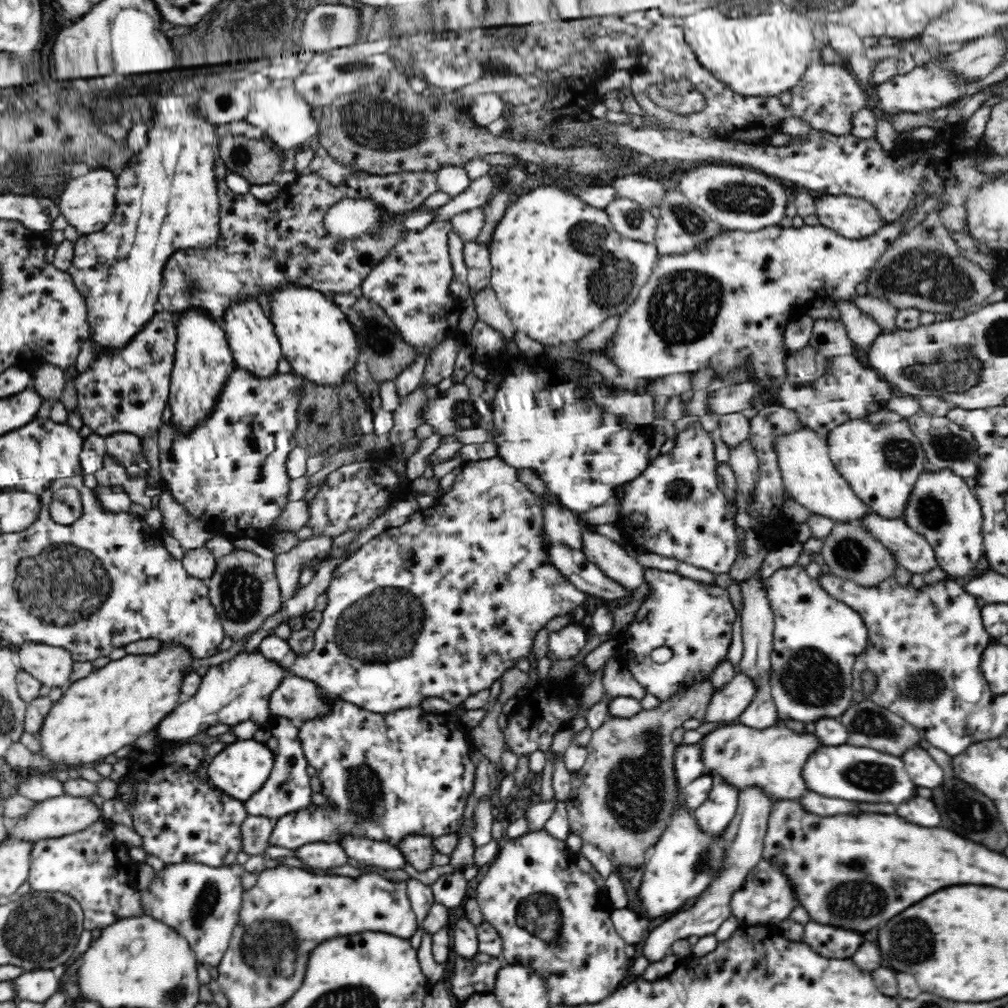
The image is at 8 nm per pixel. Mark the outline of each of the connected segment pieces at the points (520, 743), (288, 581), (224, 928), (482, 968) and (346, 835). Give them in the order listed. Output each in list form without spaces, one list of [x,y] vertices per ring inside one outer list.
[[[582,661],[569,673],[555,677],[548,675],[526,694],[516,696],[516,708],[508,715],[508,724],[503,730],[506,751],[516,755],[518,759],[528,759],[537,751],[549,752],[558,732],[565,727],[571,727],[576,716],[581,716],[585,720],[587,709],[580,707],[580,698],[584,696],[584,690],[592,681],[592,671],[583,666]]]
[[[322,533],[313,539],[303,540],[286,554],[278,554],[275,560],[275,573],[279,582],[282,600],[290,599],[294,594],[296,582],[302,572],[303,562],[318,554],[327,556],[328,550],[340,542],[340,535]]]
[[[235,861],[230,865],[211,867],[199,863],[165,866],[156,872],[146,890],[142,890],[144,914],[168,926],[183,936],[194,951],[197,962],[217,966],[228,948],[233,928],[238,922],[243,892],[244,865]]]
[[[482,953],[476,954],[476,958],[470,962],[454,956],[450,973],[452,994],[460,1004],[464,1004],[474,994],[492,992],[494,978],[502,965],[504,965],[502,958],[494,958]]]
[[[343,831],[337,838],[337,845],[348,858],[354,858],[365,866],[378,866],[378,868],[392,870],[406,863],[406,859],[400,855],[398,848],[392,843],[364,835],[354,835],[352,831]]]

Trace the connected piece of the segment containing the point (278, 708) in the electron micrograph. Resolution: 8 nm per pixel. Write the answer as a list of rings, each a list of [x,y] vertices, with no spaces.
[[[286,675],[269,692],[268,708],[272,716],[288,717],[301,723],[328,714],[330,710],[327,702],[330,697],[320,692],[313,682]]]

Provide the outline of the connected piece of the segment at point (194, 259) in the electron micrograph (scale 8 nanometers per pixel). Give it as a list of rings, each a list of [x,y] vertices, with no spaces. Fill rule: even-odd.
[[[366,171],[350,173],[345,181],[334,185],[317,174],[304,173],[293,185],[281,189],[277,197],[268,202],[256,200],[249,192],[246,194],[233,193],[224,180],[217,181],[218,196],[220,197],[220,230],[221,240],[216,249],[184,249],[170,256],[162,276],[162,287],[159,290],[159,308],[172,312],[174,316],[182,314],[190,308],[202,308],[208,315],[218,321],[223,329],[224,311],[229,304],[244,298],[258,298],[260,292],[270,294],[271,290],[286,284],[298,284],[319,290],[331,298],[332,292],[358,292],[367,275],[372,272],[380,260],[394,248],[400,237],[406,234],[401,226],[403,214],[421,205],[426,198],[440,192],[438,173],[436,171],[400,171],[384,176]],[[344,197],[370,197],[378,205],[386,207],[390,218],[386,220],[383,232],[379,238],[362,237],[358,241],[339,241],[322,228],[322,219],[326,209]]]

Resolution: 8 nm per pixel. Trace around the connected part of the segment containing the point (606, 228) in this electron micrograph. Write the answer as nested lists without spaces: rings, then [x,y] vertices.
[[[541,186],[529,192],[519,192],[517,196],[522,196],[520,200],[513,200],[512,204],[516,204],[514,208],[510,208],[506,212],[506,216],[498,222],[496,232],[492,236],[490,242],[490,254],[492,254],[492,288],[498,292],[498,300],[502,304],[502,308],[506,310],[506,314],[510,316],[512,324],[516,326],[516,331],[524,332],[532,340],[541,342],[544,347],[550,348],[559,344],[567,344],[579,342],[591,330],[600,326],[604,320],[612,318],[612,316],[620,316],[626,312],[628,306],[634,304],[634,300],[638,299],[641,289],[648,282],[654,264],[658,260],[658,250],[654,243],[645,243],[636,241],[628,237],[622,237],[614,228],[611,220],[607,217],[604,209],[594,208],[580,200],[572,192],[562,191],[562,187]]]

